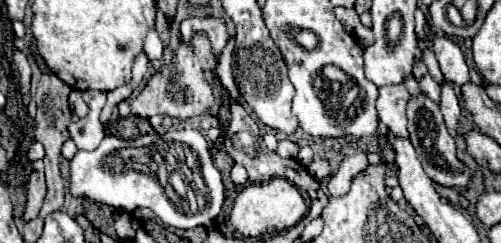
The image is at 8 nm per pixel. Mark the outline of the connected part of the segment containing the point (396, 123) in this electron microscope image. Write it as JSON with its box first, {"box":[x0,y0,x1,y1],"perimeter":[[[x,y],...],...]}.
{"box":[377,85,409,139],"perimeter":[[[405,85],[401,87],[381,87],[379,89],[379,99],[377,99],[377,113],[379,121],[395,135],[401,139],[407,139],[407,117],[405,117],[405,107],[409,101],[409,93]]]}

